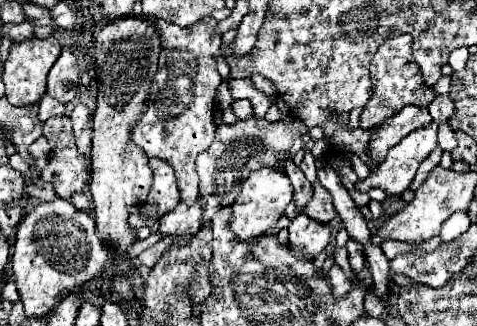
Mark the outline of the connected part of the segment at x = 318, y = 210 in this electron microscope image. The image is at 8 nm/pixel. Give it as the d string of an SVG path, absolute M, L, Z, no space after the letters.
M316 182L312 188L314 188L314 198L304 208L304 214L310 216L316 222L330 224L336 218L336 210L334 210L334 206L330 202L330 194L328 194L328 190L324 186L320 186L320 182Z

